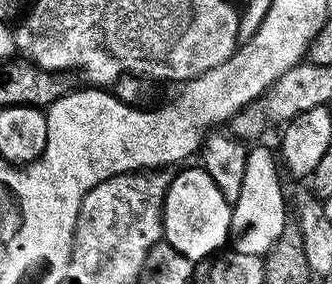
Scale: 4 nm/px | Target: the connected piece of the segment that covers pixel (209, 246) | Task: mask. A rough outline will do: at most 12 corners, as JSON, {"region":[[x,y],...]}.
{"region":[[209,170],[171,178],[164,239],[196,263],[232,232]]}

